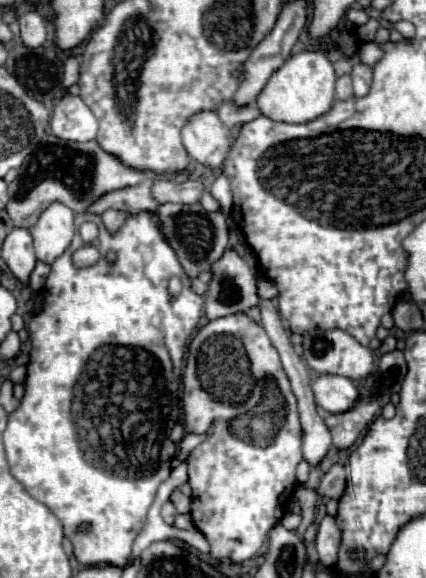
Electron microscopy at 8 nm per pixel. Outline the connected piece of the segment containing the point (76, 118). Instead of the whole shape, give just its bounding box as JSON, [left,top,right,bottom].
[51,94,97,142]

